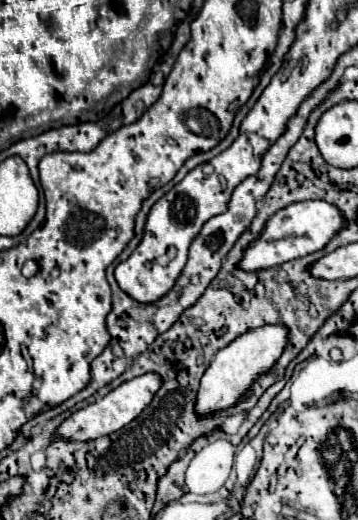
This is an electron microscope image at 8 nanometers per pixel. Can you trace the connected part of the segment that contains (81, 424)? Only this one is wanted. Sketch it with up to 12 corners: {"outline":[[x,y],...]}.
{"outline":[[145,373],[75,411],[69,441],[119,431],[151,403],[163,379]]}

